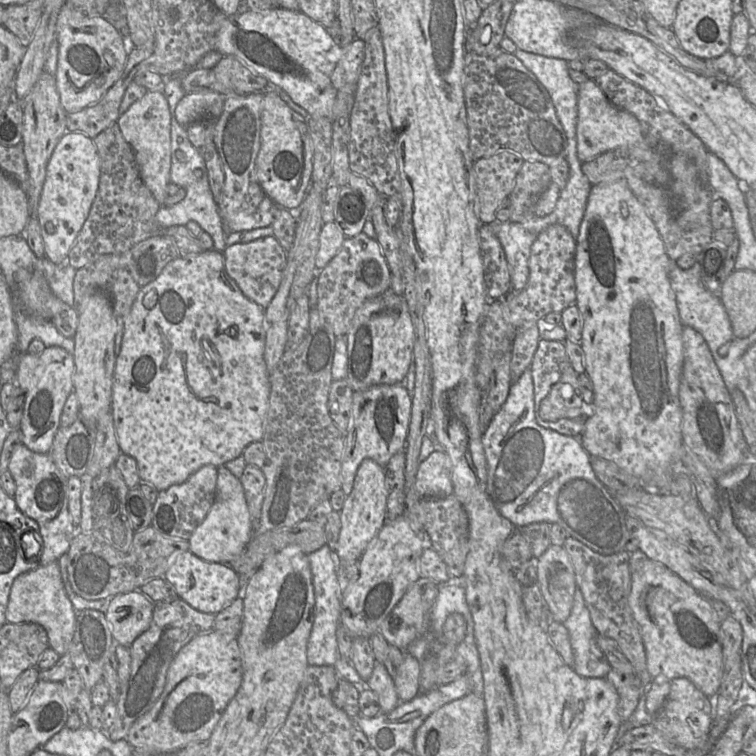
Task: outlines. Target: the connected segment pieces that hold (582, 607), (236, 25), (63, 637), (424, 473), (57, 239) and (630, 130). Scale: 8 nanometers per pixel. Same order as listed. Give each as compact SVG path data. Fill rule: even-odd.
M576 586L569 617L562 623L569 633L574 655L572 669L586 678L605 678L612 667L597 645L598 632L592 624L583 595Z
M274 7L267 11L227 16L214 36L214 49L223 56L234 55L247 67L265 77L277 90L286 92L296 104L303 107L310 117L326 117L333 120L333 109L340 89L345 84L356 85L365 55L365 41L355 38L350 44L340 46L320 23L298 10Z
M58 561L51 562L46 566L40 565L34 570L22 573L14 580L6 609L6 623L36 623L41 625L47 632L49 648L60 656L69 650L75 631L75 617L76 610L66 592Z
M434 450L419 463L415 489L422 497L447 497L453 494L450 458L444 451Z
M67 131L59 140L48 162L46 178L37 211L41 236L44 241L45 257L54 264L62 264L67 261L69 251L89 215L99 188L99 181L100 158L93 139L82 132ZM49 221L55 226L55 232L52 234L45 229L45 224Z
M589 79L579 84L577 156L581 163L590 161L609 150L645 144L647 141L640 122L634 115L614 106L595 80Z

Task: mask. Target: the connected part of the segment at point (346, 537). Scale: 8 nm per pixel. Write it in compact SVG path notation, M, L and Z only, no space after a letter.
M364 459L358 467L352 491L346 496L340 510L341 530L337 541L336 554L340 560L357 560L369 543L387 521L388 488L385 468L372 459Z

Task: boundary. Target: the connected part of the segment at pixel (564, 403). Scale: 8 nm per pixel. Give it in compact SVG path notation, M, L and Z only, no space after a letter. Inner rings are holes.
M571 363L564 365L560 380L542 400L540 415L546 421L562 418L576 419L590 417L592 405L586 404L581 396L579 375Z

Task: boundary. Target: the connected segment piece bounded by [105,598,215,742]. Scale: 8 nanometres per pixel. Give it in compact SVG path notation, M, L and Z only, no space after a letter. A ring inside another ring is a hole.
M180 598L154 604L149 628L130 646L130 676L120 687L114 724L105 732L111 741L126 739L131 726L153 707L163 692L168 668L178 651L195 636L212 630L214 619L214 614L200 612Z

